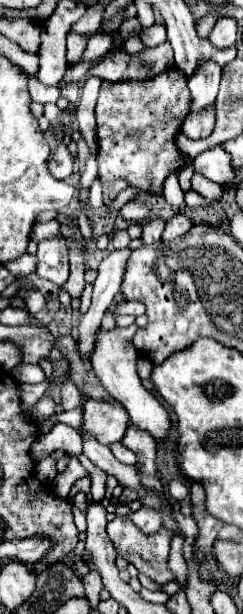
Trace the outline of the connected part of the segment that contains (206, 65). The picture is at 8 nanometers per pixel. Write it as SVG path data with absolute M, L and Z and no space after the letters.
M199 60L193 76L189 76L191 110L203 110L203 106L215 104L219 80L221 80L221 66L213 60Z

